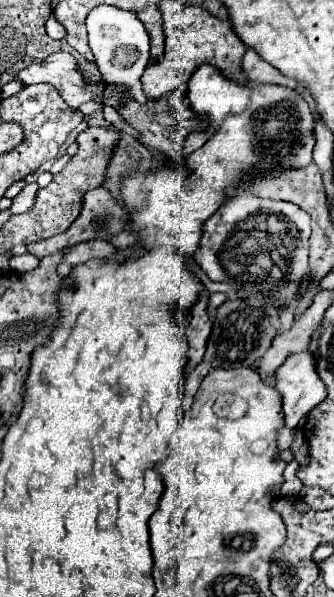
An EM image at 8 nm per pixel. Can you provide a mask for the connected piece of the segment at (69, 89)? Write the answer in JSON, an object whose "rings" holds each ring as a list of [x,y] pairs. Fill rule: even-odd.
{"rings":[[[64,51],[52,53],[48,55],[48,59],[28,65],[26,69],[18,71],[16,79],[20,79],[24,85],[32,83],[54,85],[62,99],[74,109],[86,101],[92,101],[94,95],[100,95],[98,87],[88,83],[86,77],[76,69],[74,57]]]}

